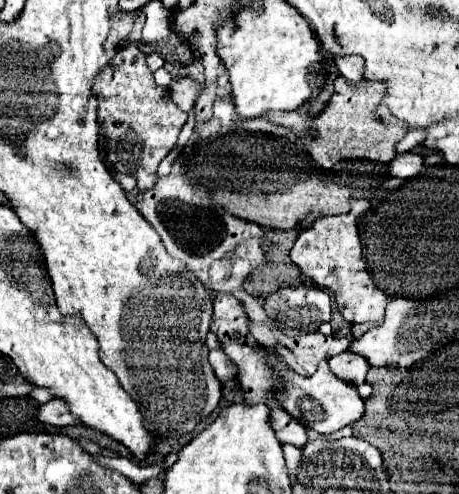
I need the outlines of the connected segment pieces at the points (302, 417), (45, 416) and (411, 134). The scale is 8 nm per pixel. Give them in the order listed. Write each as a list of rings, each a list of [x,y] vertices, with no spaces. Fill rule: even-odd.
[[[263,350],[263,352],[267,356],[267,362],[275,368],[275,372],[281,376],[281,380],[285,384],[285,390],[277,392],[279,402],[285,404],[285,410],[291,416],[297,416],[297,420],[303,426],[313,428],[319,434],[331,434],[339,428],[345,428],[345,426],[353,424],[355,420],[359,420],[365,414],[365,402],[359,396],[359,392],[355,390],[355,386],[339,380],[337,376],[331,376],[331,370],[327,368],[327,362],[321,362],[319,370],[313,376],[303,378],[299,374],[291,374],[289,366],[283,362],[281,356],[277,356],[273,352],[267,352],[267,350]]]
[[[53,398],[47,404],[39,406],[37,420],[43,424],[51,424],[51,426],[79,424],[79,420],[75,420],[75,416],[71,416],[71,412],[67,412],[67,404],[63,404],[59,398]]]
[[[409,130],[409,132],[403,136],[403,140],[399,140],[399,144],[397,144],[397,154],[403,154],[403,152],[413,150],[413,148],[419,144],[419,140],[423,140],[423,132]]]

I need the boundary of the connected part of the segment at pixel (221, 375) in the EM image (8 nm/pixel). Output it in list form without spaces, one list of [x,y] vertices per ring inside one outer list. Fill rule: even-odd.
[[[221,348],[211,350],[208,356],[213,370],[215,370],[215,376],[221,384],[225,384],[227,380],[233,380],[235,378],[235,364],[231,364],[231,360],[227,360],[225,352]]]

